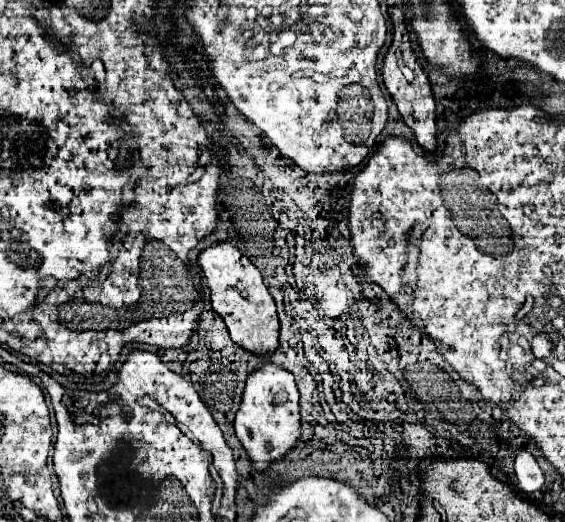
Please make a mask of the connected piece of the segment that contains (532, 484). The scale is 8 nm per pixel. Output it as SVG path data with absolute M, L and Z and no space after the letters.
M519 450L517 458L515 458L515 474L517 474L517 480L519 480L519 488L525 494L537 492L545 482L543 470L539 468L533 454L527 452L527 450Z

